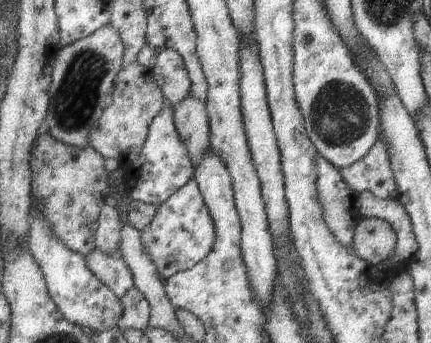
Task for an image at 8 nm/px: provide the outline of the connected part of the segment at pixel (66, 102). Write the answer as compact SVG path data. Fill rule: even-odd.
M111 24L69 47L61 48L54 64L53 82L48 94L51 104L45 123L49 126L48 133L51 136L81 149L91 145L92 131L105 113L101 102L109 91L114 91L126 51L119 31L115 31Z

